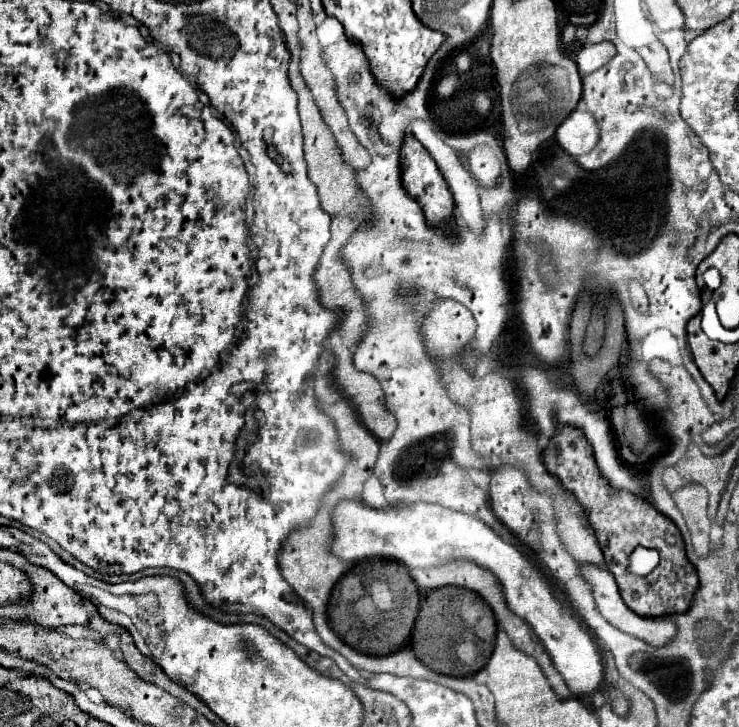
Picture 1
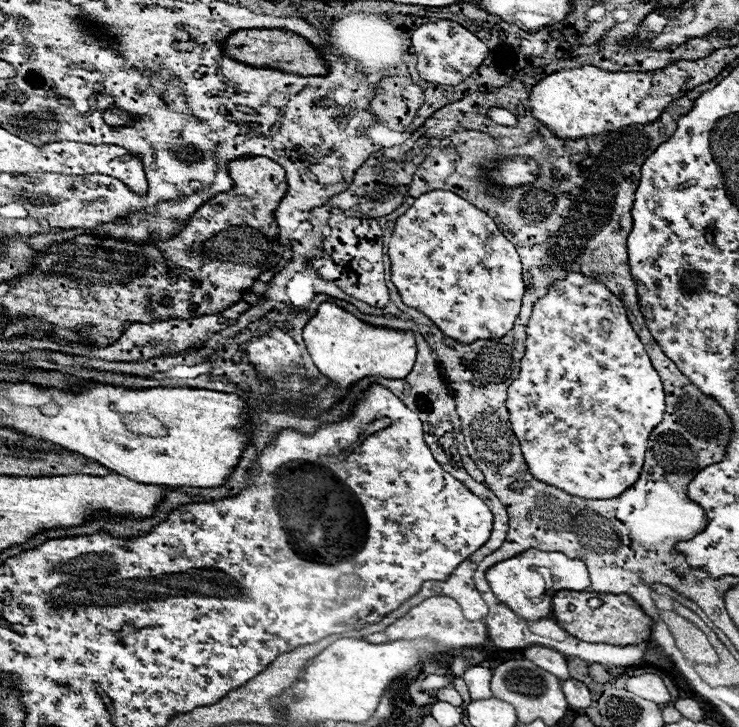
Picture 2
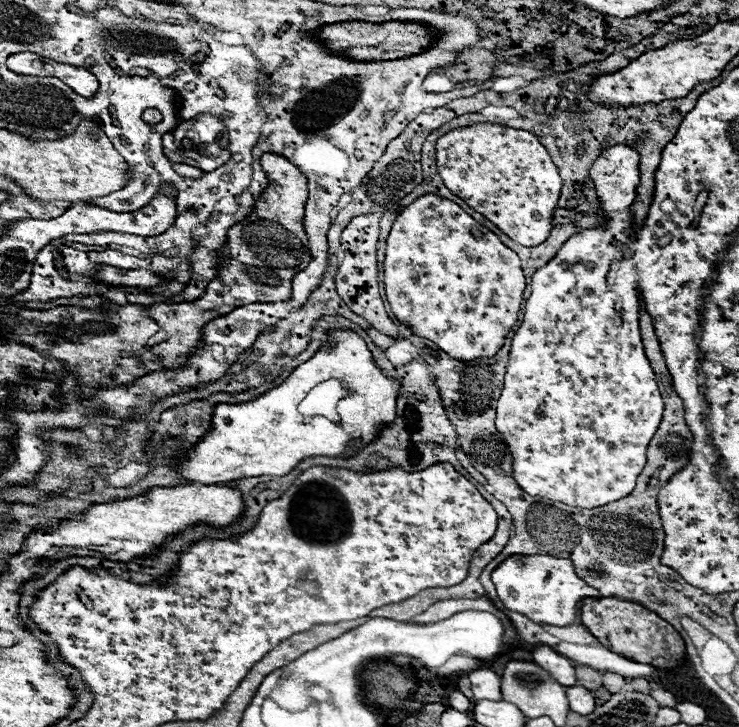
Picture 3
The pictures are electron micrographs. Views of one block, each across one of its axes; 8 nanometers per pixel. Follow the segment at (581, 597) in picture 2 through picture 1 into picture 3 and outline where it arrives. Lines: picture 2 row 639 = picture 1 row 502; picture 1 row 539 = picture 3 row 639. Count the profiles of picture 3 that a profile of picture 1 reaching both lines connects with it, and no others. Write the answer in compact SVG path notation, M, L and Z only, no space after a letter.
M584 598L580 608L580 622L592 636L598 638L600 644L624 658L652 664L660 670L672 670L684 662L684 640L680 634L658 614L636 602L620 598Z

